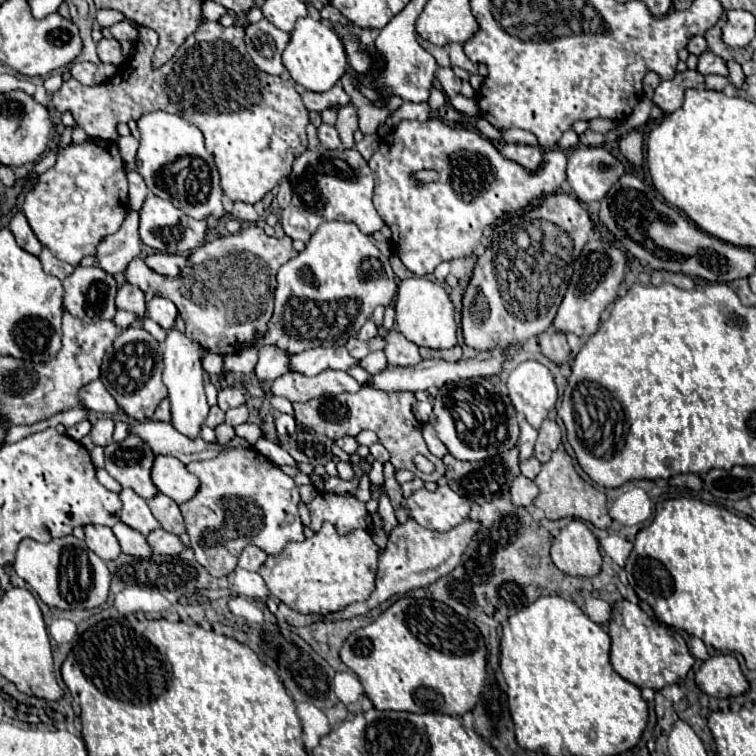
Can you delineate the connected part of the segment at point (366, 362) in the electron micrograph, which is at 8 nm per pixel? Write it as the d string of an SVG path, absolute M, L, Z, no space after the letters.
M377 350L377 352L371 352L371 354L367 354L365 358L361 358L359 364L361 364L361 368L367 370L369 374L375 374L375 372L379 372L379 370L385 368L387 358L383 356L383 350Z

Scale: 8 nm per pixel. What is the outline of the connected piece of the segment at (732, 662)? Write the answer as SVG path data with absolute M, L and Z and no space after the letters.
M717 654L703 662L695 674L697 686L715 698L729 698L749 692L749 682L743 676L739 662L731 654Z

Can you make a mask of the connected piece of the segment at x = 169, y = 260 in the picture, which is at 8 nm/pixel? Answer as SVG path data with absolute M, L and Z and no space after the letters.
M149 254L143 258L143 262L155 270L157 274L163 274L163 276L177 276L181 272L181 266L187 262L183 256L179 254Z

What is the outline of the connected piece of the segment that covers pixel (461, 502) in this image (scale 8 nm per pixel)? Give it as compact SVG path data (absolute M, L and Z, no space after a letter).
M439 486L435 492L421 488L407 498L407 504L417 524L437 532L451 530L469 516L469 500L449 486Z

